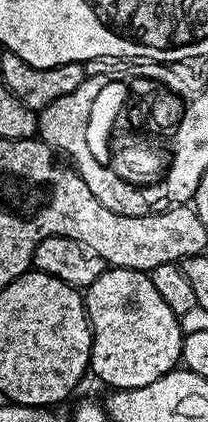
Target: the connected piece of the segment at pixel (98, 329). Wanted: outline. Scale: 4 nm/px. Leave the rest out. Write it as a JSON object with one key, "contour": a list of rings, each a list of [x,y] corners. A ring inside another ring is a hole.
{"contour":[[[109,266],[85,289],[85,307],[91,326],[89,368],[93,376],[95,372],[97,379],[108,384],[108,389],[149,386],[166,372],[176,371],[185,333],[180,317],[165,306],[148,273]]]}

